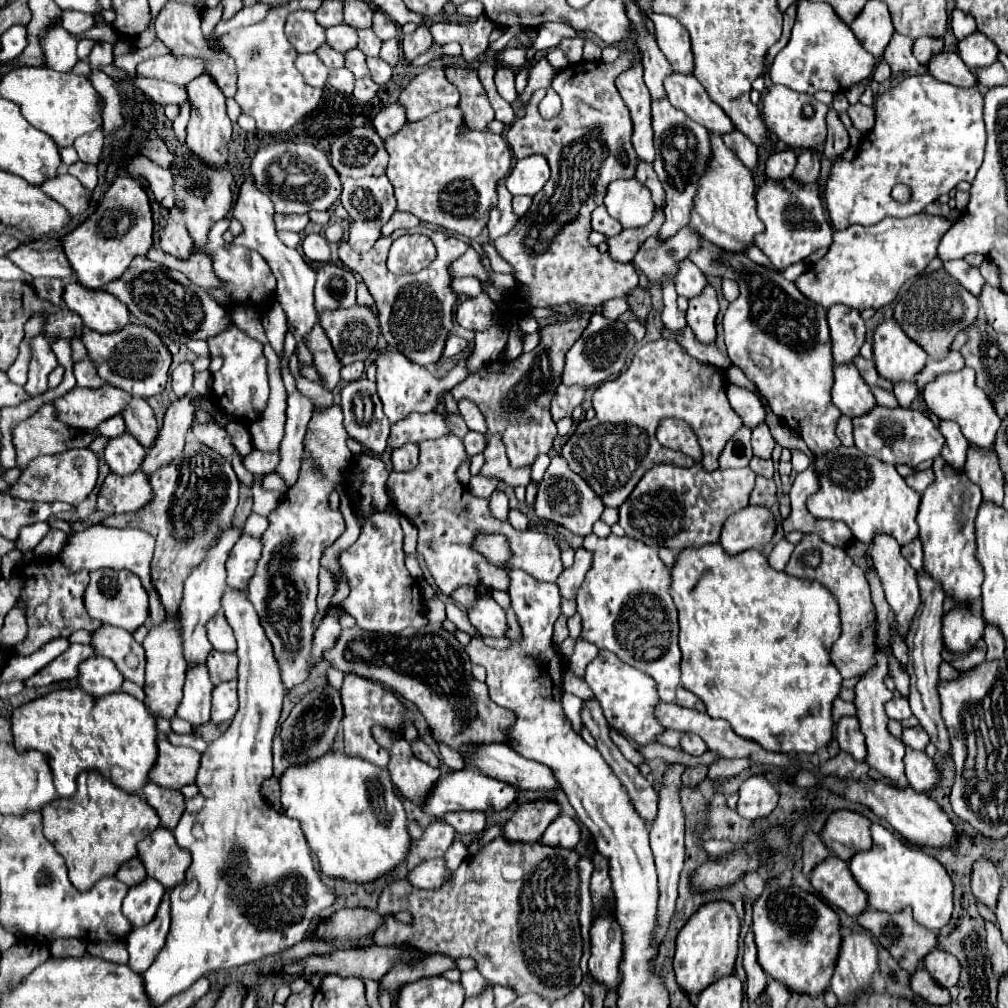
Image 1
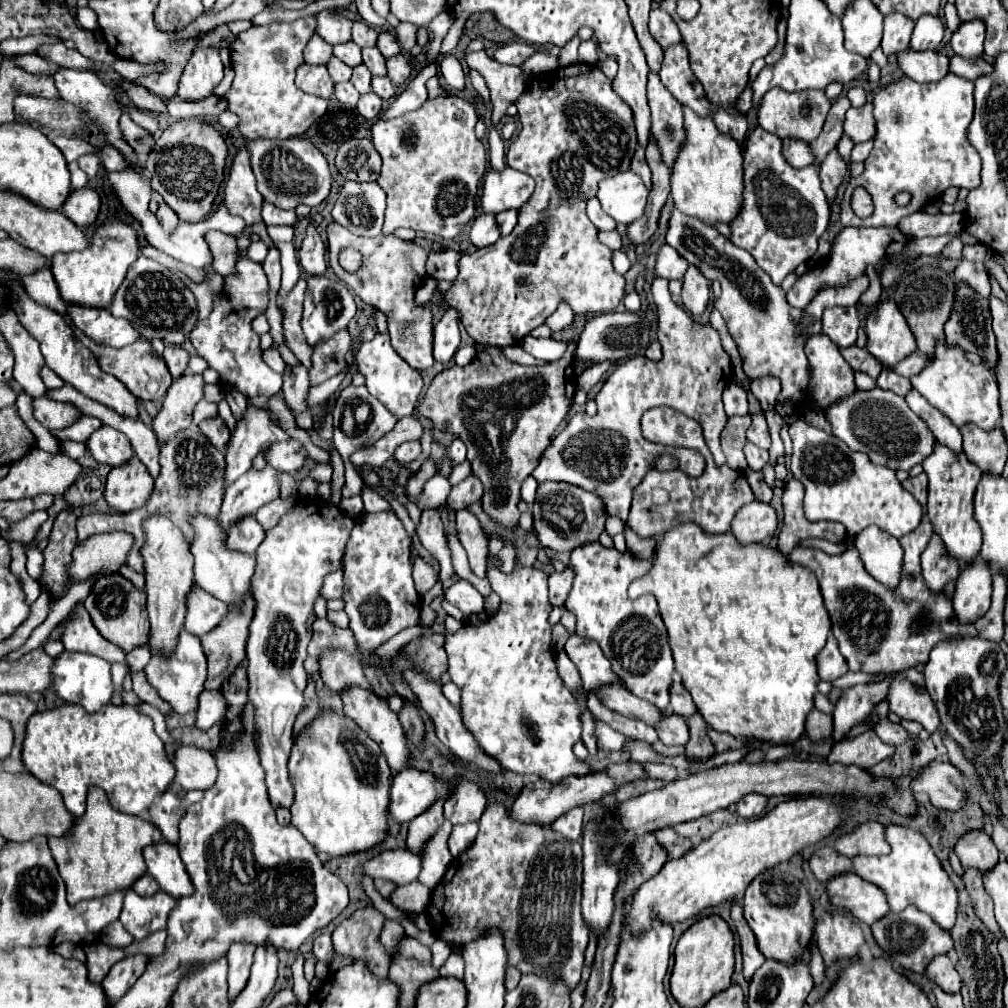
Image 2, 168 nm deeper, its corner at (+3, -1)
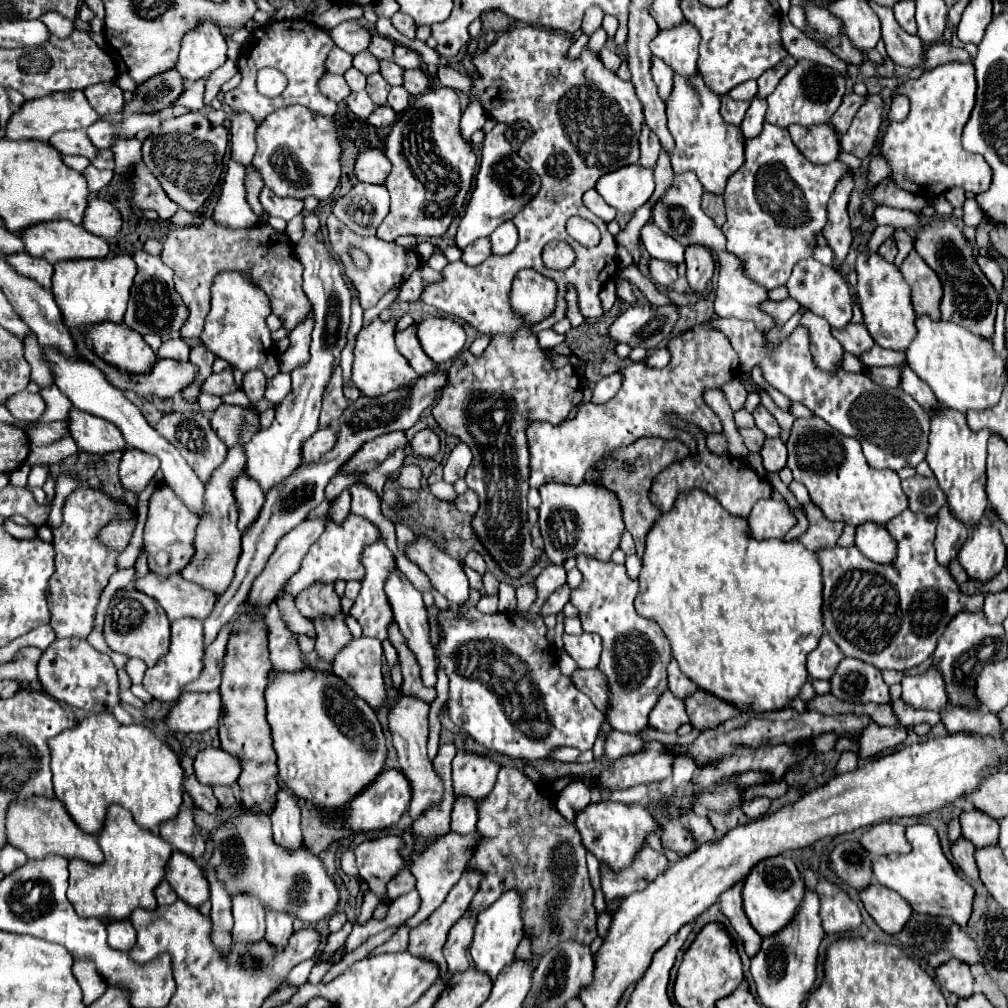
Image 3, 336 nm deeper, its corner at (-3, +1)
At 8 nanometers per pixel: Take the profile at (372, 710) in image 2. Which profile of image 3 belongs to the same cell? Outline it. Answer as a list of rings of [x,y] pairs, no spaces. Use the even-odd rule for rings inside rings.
[[[358,638],[348,644],[334,660],[334,674],[356,692],[376,712],[388,702],[386,684],[382,678],[382,644],[380,640]]]

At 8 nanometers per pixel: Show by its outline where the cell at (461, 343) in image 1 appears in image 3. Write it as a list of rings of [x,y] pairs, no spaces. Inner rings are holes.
[[[426,318],[418,324],[420,344],[436,364],[454,360],[466,342],[464,328],[452,318]]]

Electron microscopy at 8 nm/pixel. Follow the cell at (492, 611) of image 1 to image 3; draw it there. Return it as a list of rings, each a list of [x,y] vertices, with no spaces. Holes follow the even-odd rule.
[[[420,534],[418,540],[408,546],[406,554],[430,576],[434,588],[444,594],[450,604],[464,604],[468,600],[470,584],[460,562],[440,550],[432,538]]]

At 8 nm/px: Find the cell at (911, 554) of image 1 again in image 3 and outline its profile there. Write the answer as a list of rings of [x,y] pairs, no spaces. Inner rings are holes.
[[[904,510],[900,516],[888,522],[886,528],[898,542],[898,556],[890,566],[874,564],[872,560],[864,558],[856,546],[852,548],[832,546],[816,552],[822,564],[822,578],[824,578],[824,606],[822,606],[824,630],[832,636],[832,640],[844,652],[844,656],[858,658],[866,664],[878,664],[878,668],[902,672],[926,662],[932,656],[938,638],[942,636],[944,628],[956,614],[982,610],[984,596],[964,594],[950,576],[948,568],[940,568],[940,564],[936,564],[932,546],[936,522],[938,522],[936,516],[914,514],[910,510]]]

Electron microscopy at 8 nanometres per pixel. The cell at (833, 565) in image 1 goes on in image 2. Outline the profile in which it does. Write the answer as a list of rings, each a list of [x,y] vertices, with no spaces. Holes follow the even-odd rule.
[[[832,634],[828,636],[826,646],[818,652],[816,666],[818,666],[820,680],[826,680],[826,682],[832,682],[832,680],[836,680],[836,678],[840,678],[840,676],[844,676],[848,672],[846,660],[842,658],[842,654],[838,650],[838,642],[836,642],[836,638]]]

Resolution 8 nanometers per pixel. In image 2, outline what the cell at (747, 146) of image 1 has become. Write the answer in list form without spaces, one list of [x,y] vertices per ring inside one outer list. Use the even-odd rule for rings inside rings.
[[[718,110],[714,114],[714,122],[718,126],[718,130],[722,134],[730,134],[734,140],[738,140],[740,144],[744,142],[746,134],[748,134],[748,124],[746,124],[746,116],[738,114],[738,112],[728,112],[728,110]]]

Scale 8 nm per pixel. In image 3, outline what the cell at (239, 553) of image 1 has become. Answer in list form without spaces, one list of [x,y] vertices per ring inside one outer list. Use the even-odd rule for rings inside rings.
[[[240,474],[240,480],[236,482],[236,502],[238,502],[238,528],[240,532],[246,532],[260,516],[260,510],[264,506],[264,492],[260,492],[258,484],[254,480],[248,480],[248,476]]]

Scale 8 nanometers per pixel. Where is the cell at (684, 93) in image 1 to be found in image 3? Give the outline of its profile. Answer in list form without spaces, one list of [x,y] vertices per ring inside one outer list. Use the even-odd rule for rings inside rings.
[[[684,22],[668,32],[658,32],[652,40],[650,50],[654,56],[662,58],[674,74],[692,78],[696,76],[696,62],[698,62],[698,44],[700,34],[692,24]]]

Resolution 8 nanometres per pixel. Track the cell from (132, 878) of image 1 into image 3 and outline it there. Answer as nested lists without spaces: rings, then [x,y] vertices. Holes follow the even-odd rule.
[[[162,880],[162,882],[156,886],[154,896],[156,896],[156,902],[158,902],[158,904],[172,904],[172,902],[178,900],[176,892],[172,892],[172,888],[170,888],[170,884],[168,884],[166,880]]]

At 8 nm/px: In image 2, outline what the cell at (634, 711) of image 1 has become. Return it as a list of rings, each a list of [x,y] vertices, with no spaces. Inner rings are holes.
[[[572,634],[564,650],[568,658],[578,666],[586,692],[596,690],[602,684],[620,682],[620,678],[610,670],[610,662],[606,660],[606,656],[602,654],[600,646],[594,640]]]

